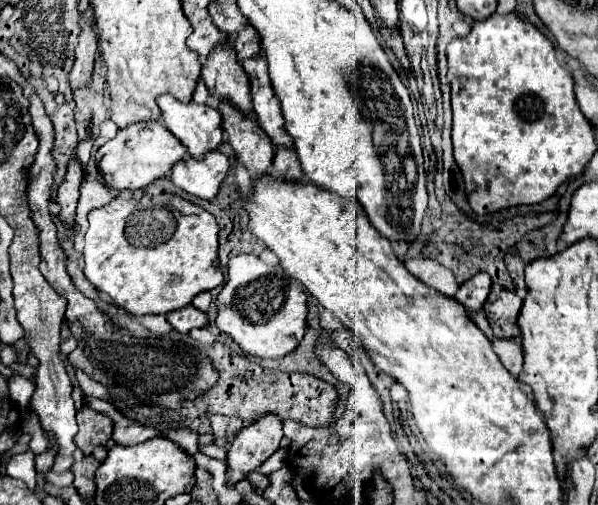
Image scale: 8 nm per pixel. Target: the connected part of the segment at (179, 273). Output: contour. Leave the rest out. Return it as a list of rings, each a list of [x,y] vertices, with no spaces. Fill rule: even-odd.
[[[159,194],[151,198],[143,196],[139,202],[117,196],[109,204],[91,210],[87,214],[87,220],[89,228],[85,232],[85,246],[83,246],[83,260],[85,260],[83,272],[97,290],[109,294],[119,308],[127,310],[133,316],[169,312],[167,314],[169,324],[181,334],[187,334],[193,328],[207,326],[207,314],[191,306],[193,296],[223,284],[223,274],[219,270],[219,260],[217,260],[219,226],[207,210],[191,204],[189,200],[177,194],[169,196]]]

